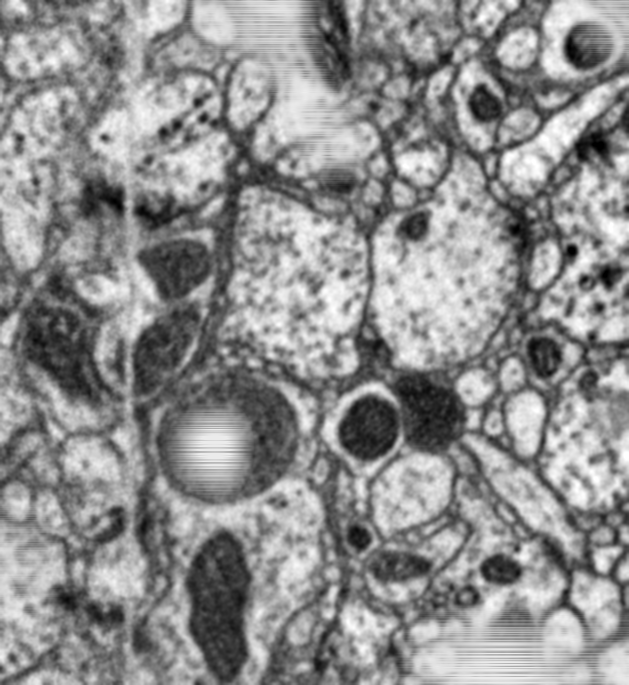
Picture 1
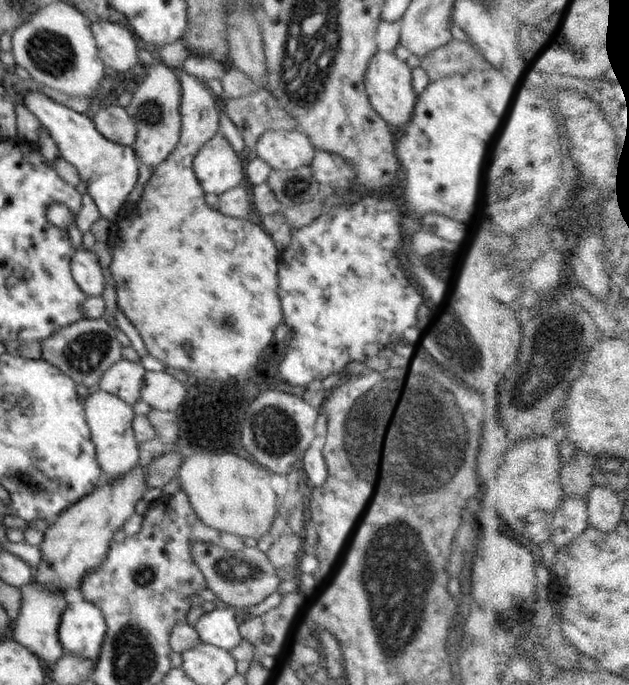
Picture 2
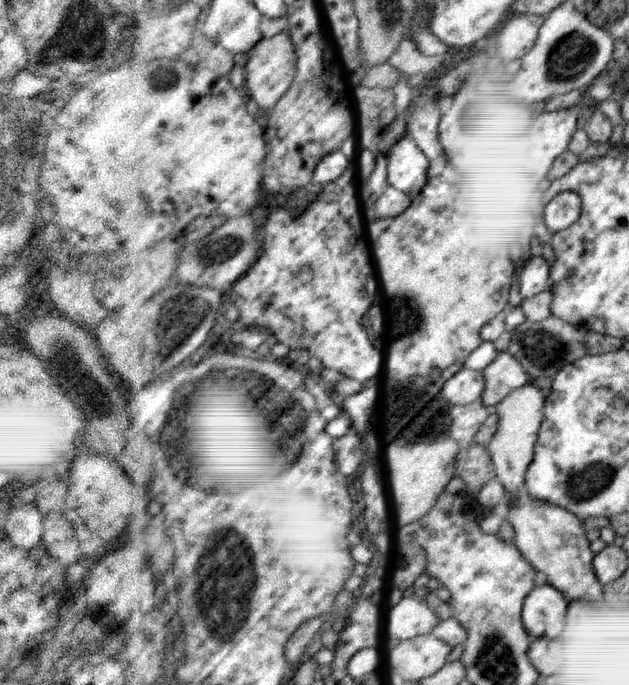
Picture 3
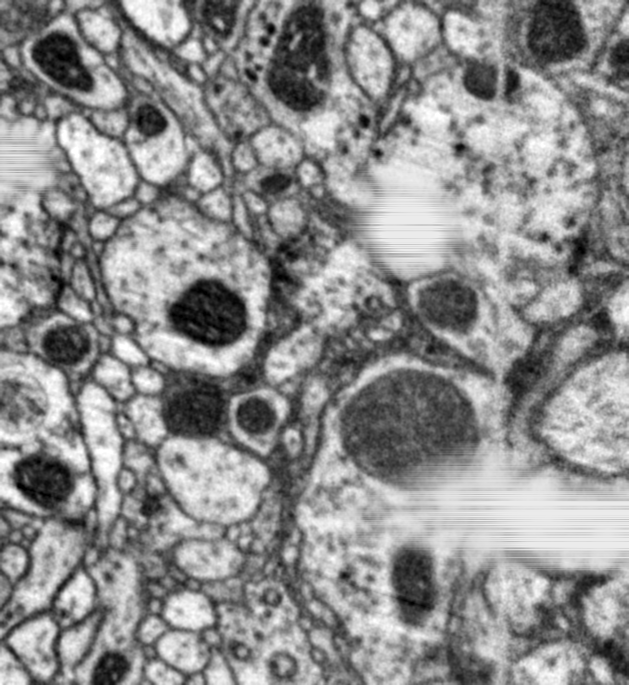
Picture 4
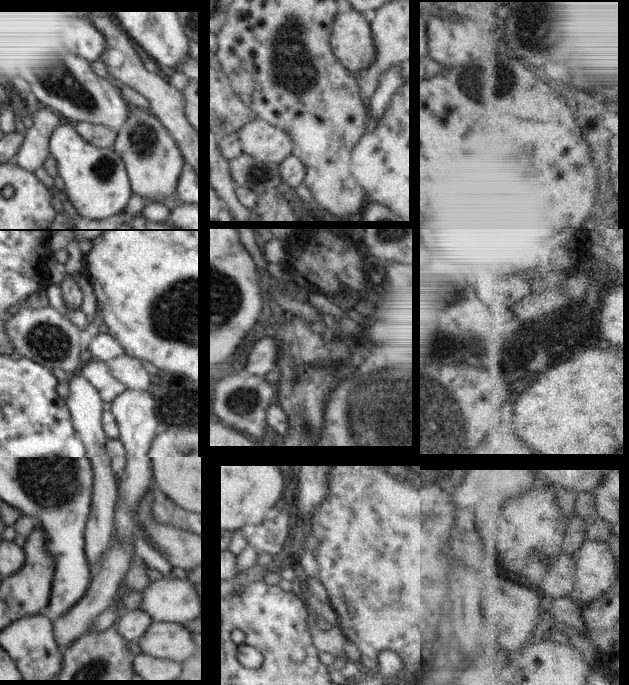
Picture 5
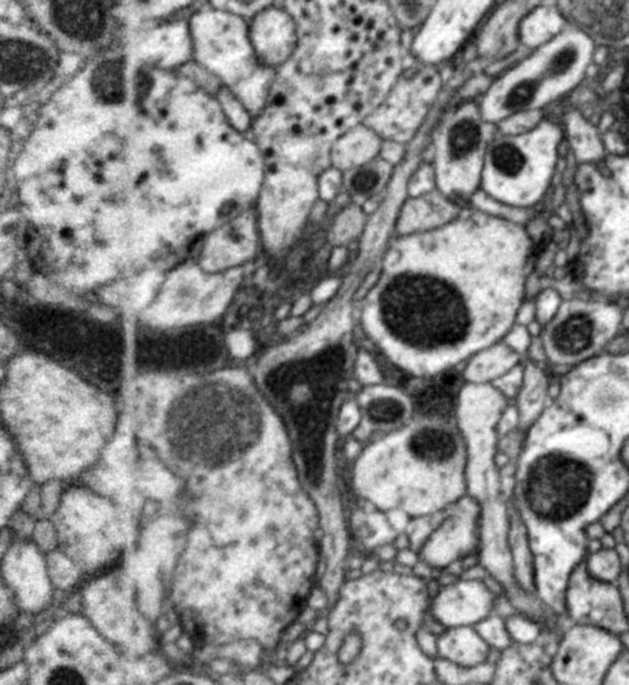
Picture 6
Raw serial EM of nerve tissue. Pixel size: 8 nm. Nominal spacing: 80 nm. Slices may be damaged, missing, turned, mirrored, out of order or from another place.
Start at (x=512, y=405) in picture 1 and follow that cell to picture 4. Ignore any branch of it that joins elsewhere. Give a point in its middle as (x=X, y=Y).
(x=97, y=408)

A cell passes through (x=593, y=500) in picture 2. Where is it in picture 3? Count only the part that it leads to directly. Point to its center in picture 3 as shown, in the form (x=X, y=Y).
(x=22, y=524)

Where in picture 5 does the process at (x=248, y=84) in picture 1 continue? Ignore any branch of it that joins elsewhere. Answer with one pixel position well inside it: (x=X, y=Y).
(x=352, y=38)

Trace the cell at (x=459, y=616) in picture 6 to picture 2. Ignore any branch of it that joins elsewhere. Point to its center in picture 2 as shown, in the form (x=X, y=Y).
(x=217, y=627)

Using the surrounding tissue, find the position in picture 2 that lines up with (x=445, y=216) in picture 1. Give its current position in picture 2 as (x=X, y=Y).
(x=191, y=220)

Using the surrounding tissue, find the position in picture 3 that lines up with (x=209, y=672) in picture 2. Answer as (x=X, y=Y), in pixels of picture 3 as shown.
(x=415, y=667)

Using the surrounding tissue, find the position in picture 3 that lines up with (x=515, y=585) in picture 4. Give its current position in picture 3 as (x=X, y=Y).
(x=120, y=584)

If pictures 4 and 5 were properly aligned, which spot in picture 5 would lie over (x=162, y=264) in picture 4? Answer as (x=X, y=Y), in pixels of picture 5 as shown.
(x=150, y=266)

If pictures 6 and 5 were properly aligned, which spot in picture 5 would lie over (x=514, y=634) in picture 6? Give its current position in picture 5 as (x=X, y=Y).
(x=105, y=628)

